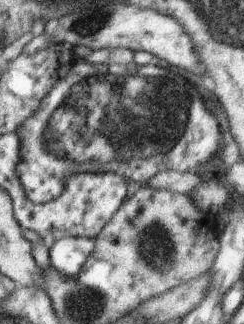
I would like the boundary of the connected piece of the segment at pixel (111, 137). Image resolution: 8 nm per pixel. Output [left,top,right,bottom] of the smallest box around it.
[16,58,222,204]

